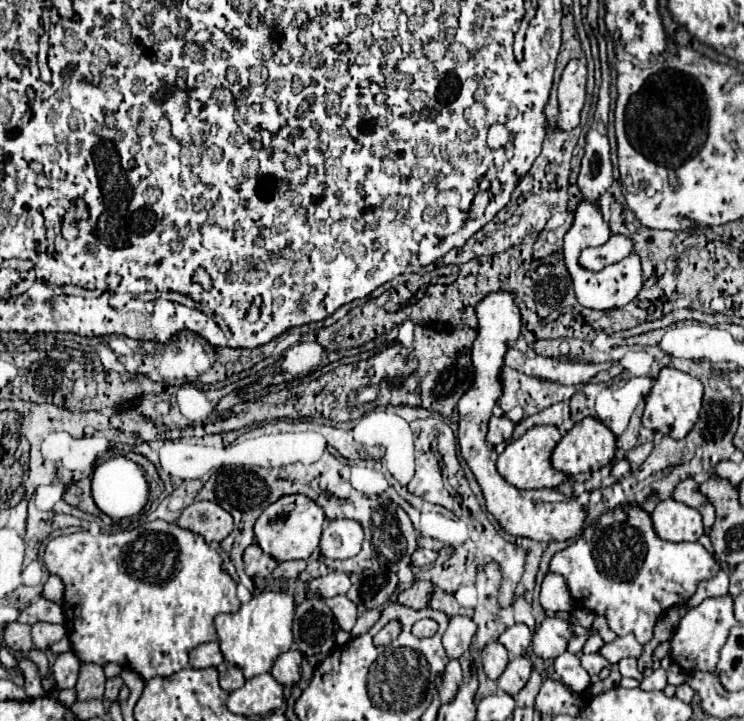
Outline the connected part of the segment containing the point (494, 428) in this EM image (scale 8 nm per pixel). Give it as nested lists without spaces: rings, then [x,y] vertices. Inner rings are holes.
[[[491,418],[491,422],[489,422],[489,432],[487,432],[487,442],[489,444],[493,444],[493,446],[497,446],[497,444],[503,444],[503,442],[507,442],[509,438],[511,438],[511,434],[513,434],[513,430],[515,430],[515,424],[509,420],[509,418]]]

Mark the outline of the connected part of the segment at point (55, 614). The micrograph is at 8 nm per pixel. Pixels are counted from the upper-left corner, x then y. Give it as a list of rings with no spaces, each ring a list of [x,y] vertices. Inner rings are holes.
[[[41,596],[37,602],[29,604],[25,610],[21,610],[17,620],[33,626],[35,622],[57,622],[57,624],[61,624],[65,618],[63,618],[63,608],[59,604],[45,600]]]

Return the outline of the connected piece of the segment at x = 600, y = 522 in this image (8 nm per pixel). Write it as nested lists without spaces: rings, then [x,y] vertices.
[[[625,504],[625,508],[611,508],[601,514],[595,524],[587,526],[581,536],[565,550],[557,552],[549,562],[549,572],[561,574],[577,606],[607,618],[609,628],[617,636],[635,634],[641,644],[653,638],[657,618],[675,604],[685,604],[697,590],[699,582],[711,580],[721,570],[719,562],[699,542],[667,542],[653,530],[651,516],[639,504]]]

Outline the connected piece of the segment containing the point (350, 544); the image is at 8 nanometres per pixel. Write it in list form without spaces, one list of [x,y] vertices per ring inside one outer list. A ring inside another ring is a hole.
[[[331,520],[323,528],[321,554],[325,558],[345,560],[359,554],[363,542],[363,528],[355,520]]]

